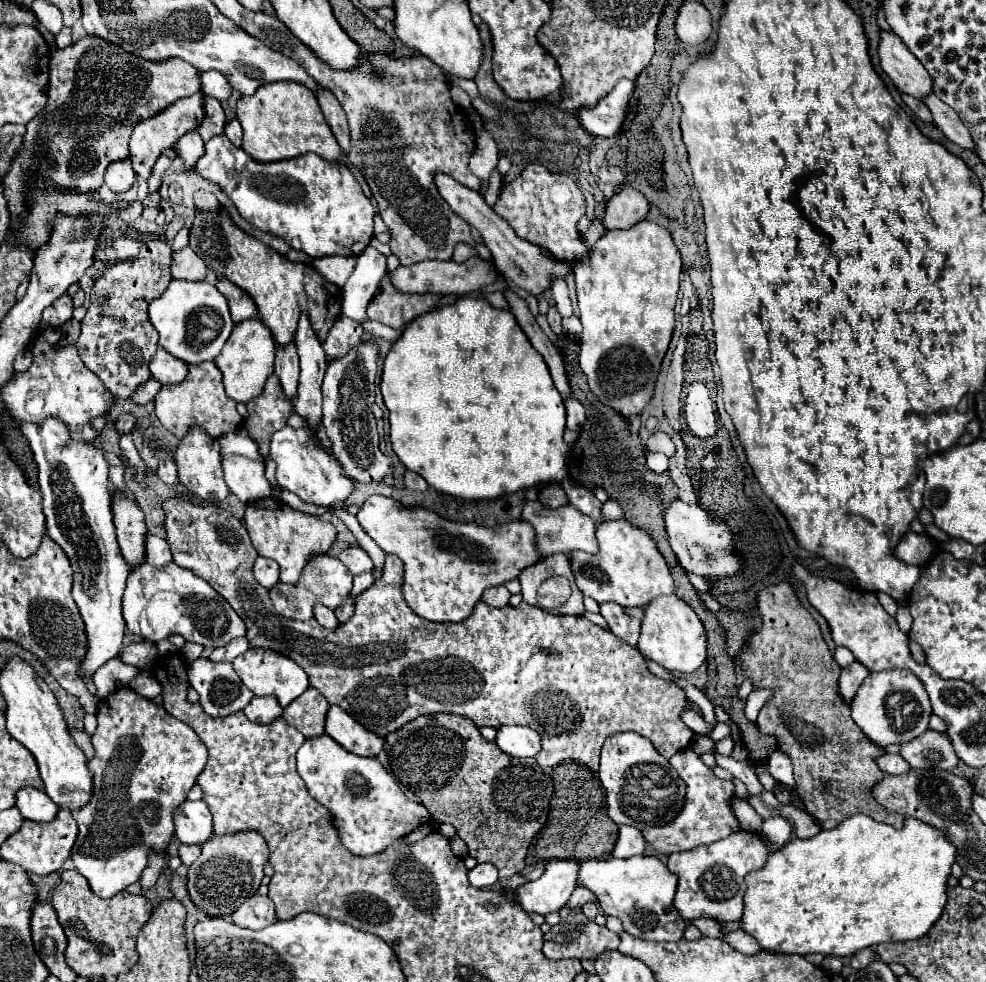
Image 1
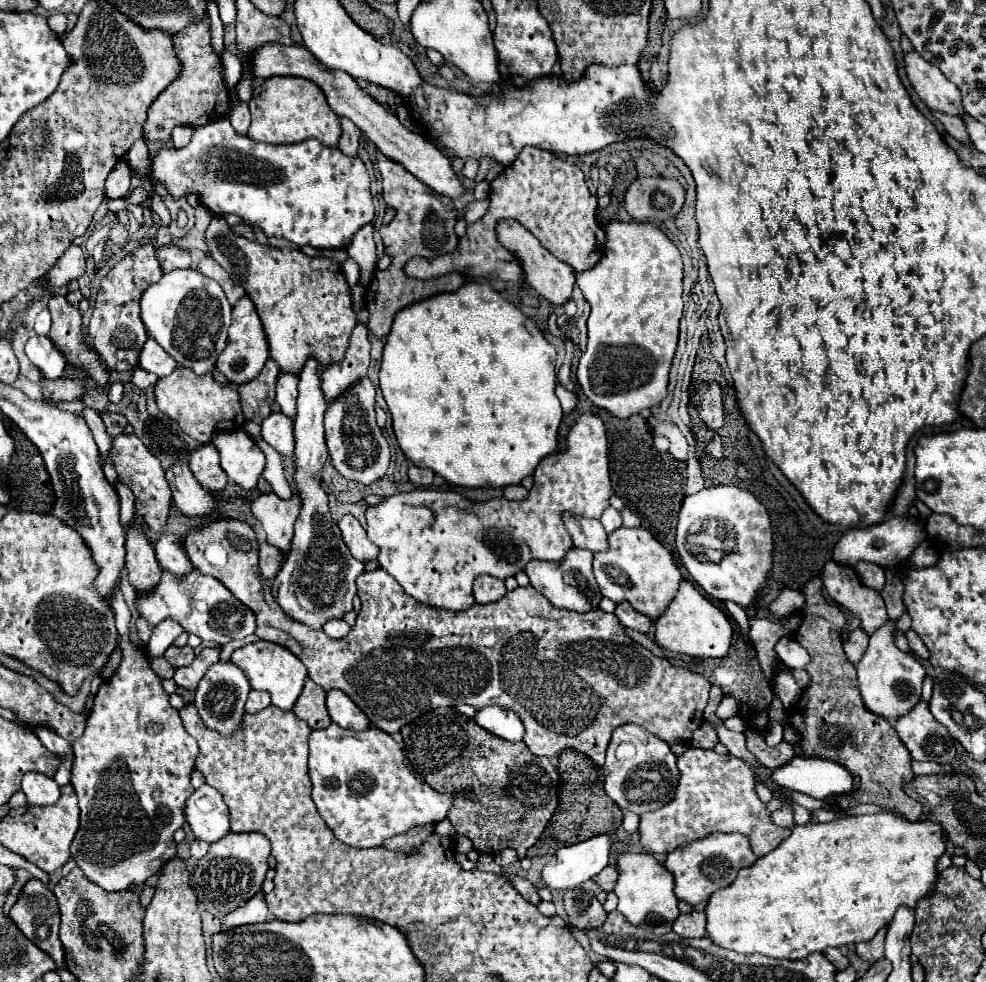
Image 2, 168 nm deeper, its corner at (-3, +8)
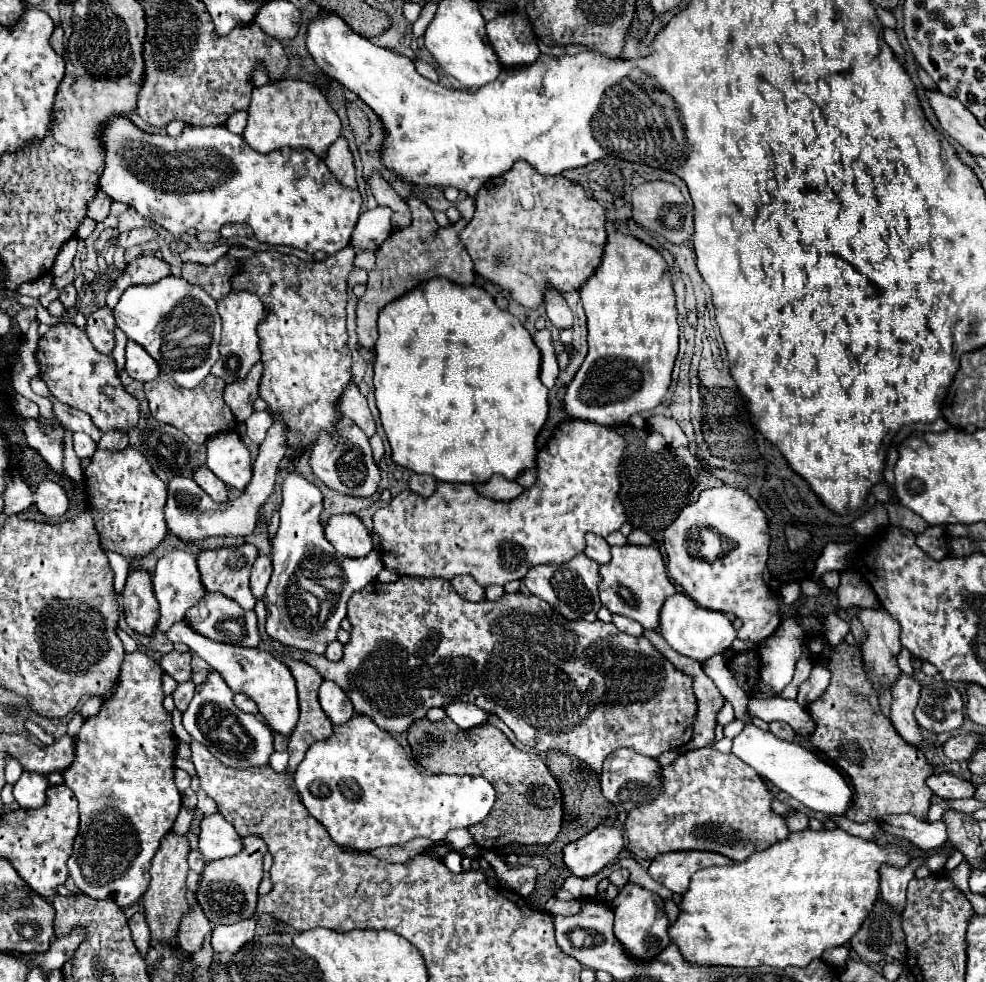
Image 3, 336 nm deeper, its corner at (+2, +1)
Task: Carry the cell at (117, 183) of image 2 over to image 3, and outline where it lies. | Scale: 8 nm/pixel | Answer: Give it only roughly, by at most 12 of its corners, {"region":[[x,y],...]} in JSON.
{"region":[[105,192],[89,202],[87,216],[103,222],[113,200]]}

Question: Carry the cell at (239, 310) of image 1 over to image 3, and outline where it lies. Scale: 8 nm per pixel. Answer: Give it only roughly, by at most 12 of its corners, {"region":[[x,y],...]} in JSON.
{"region":[[229,254],[211,266],[187,262],[183,278],[219,302],[231,292],[235,260]]}

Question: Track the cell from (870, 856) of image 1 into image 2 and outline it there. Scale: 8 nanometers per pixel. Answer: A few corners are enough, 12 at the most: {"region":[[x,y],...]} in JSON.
{"region":[[794,825],[706,901],[706,937],[804,959],[934,887],[942,827]]}

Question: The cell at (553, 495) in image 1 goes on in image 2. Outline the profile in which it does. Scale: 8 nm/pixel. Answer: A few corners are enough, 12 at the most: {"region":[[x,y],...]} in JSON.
{"region":[[580,415],[524,501],[416,489],[366,511],[380,567],[414,599],[560,561],[562,515],[610,505],[604,423]]}

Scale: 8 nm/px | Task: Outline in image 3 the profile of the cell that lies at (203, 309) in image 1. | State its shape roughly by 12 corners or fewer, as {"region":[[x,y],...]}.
{"region":[[183,278],[133,286],[117,326],[183,388],[219,360],[217,302]]}

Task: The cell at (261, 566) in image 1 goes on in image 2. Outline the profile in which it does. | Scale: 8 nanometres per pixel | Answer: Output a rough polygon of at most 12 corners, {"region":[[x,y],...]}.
{"region":[[260,543],[260,573],[272,579],[282,565],[274,545]]}

